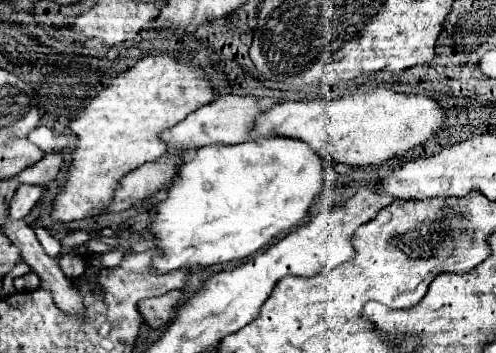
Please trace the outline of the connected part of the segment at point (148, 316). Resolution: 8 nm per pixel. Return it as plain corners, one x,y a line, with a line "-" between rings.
173,290
173,292
167,292
163,296
157,296
157,298
141,300
137,304
137,310
149,328
163,328
175,316
173,312
181,304
181,298
183,298
183,292

